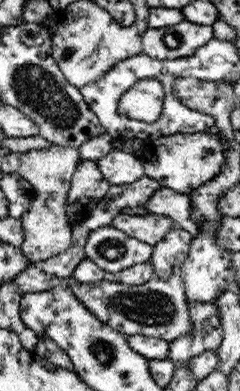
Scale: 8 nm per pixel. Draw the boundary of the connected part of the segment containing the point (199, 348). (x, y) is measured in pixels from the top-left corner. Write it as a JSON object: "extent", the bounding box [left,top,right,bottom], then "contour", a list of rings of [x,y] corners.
{"extent":[167,301,223,364],"contour":[[[187,301],[192,330],[188,335],[170,342],[170,354],[167,356],[175,364],[202,354],[205,350],[216,351],[223,341],[218,307],[196,301]]]}

